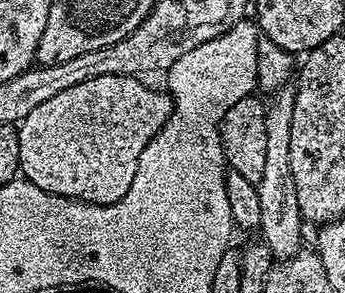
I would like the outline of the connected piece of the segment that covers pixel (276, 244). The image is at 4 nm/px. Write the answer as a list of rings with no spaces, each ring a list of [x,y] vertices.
[[[286,83],[269,97],[266,104],[266,125],[268,126],[268,151],[264,166],[264,178],[256,185],[260,198],[260,234],[264,236],[271,252],[277,259],[292,257],[301,251],[302,211],[297,201],[296,181],[292,178],[292,106],[294,105],[293,83]]]

